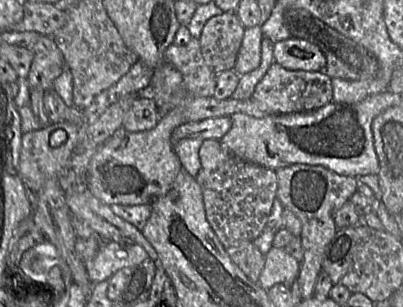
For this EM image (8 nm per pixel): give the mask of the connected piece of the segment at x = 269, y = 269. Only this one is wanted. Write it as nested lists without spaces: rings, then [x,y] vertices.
[[[272,246],[265,258],[258,285],[268,291],[276,284],[297,280],[300,262],[280,248]]]

